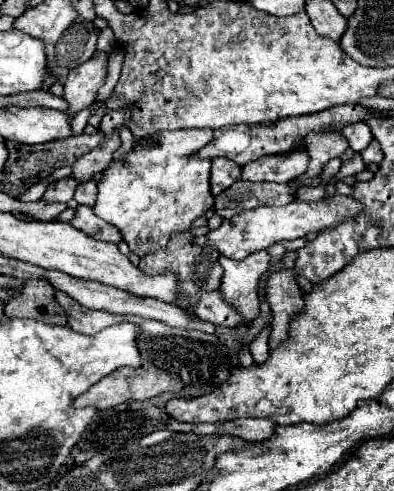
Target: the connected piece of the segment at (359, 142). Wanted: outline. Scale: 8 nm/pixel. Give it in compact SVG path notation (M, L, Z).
M361 123L361 125L349 125L347 129L341 131L341 135L347 139L349 147L351 147L355 153L359 153L361 149L365 149L365 145L371 143L371 139L373 139L371 129L369 129L367 123Z

